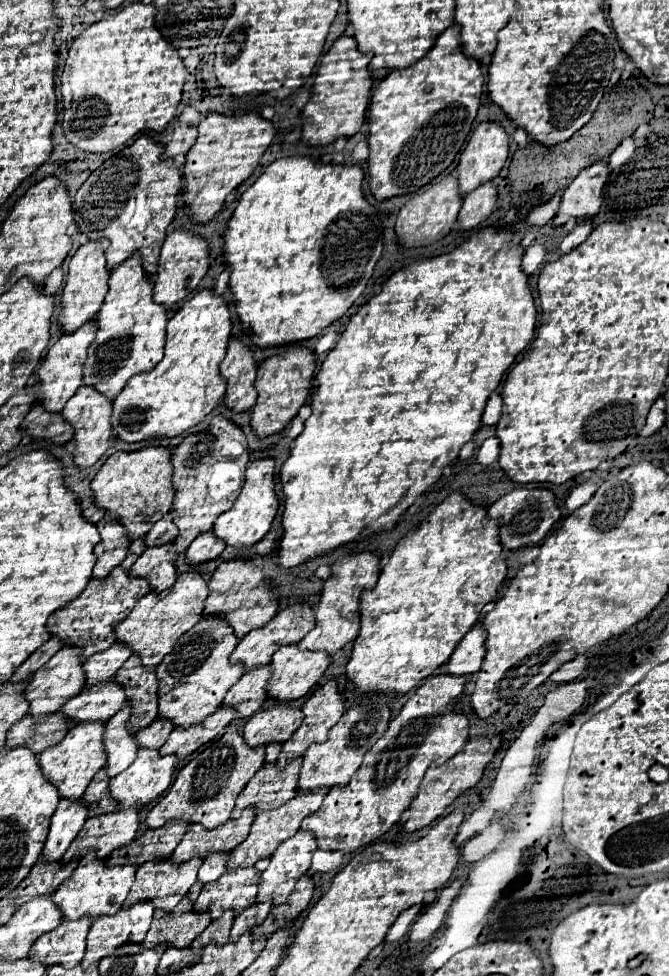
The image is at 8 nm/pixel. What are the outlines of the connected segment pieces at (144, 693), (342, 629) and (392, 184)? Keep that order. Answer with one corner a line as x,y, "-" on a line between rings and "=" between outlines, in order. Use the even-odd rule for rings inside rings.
132,654
124,666
116,672
114,682
120,684
126,692
132,714
126,722
130,734
136,734
144,726
150,726
158,718
156,710
156,674
140,666
140,658
=
372,552
352,554
342,558
332,566
332,576
326,580
324,590
320,594
318,610
316,610
316,628
298,644
300,650
322,650
328,656
334,656
348,642
354,642
360,632
360,594
364,590
372,590
378,582
380,560
=
452,24
440,34
434,48
418,60
414,66
404,70
392,70
374,90
370,100
368,116
368,188
372,196
382,202
396,196
412,194
436,176
440,176
454,160
456,154
464,148
464,142
472,130
472,122
480,108
484,78
480,62
466,58
460,48
460,28

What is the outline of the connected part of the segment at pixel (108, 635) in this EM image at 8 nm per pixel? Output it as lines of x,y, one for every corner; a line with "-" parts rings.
120,566
112,570
112,574
106,580
90,580
80,598
64,606
64,610
58,610
48,618
46,628
52,636
60,638
64,646
78,646
82,648
80,658
86,660
96,652
102,652
114,644
114,628
120,624
134,608
134,604
150,592
148,582
144,578
130,578
128,572
124,572

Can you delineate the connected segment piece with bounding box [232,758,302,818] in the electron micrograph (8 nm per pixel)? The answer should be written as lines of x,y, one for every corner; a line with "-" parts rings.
302,758
290,762
284,770
276,768
276,764
262,766
256,772
256,778
252,778
252,782
248,782
244,792
238,796
232,818
240,818
244,808
254,808
256,812
274,810
294,798
298,794
296,782
300,774
300,762

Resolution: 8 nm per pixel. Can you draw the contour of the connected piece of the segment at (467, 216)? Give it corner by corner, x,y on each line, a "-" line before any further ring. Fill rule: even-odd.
486,182
484,186
476,188
468,198
464,198
458,224
462,230
474,230
478,228
492,212
496,204
496,186
492,182

